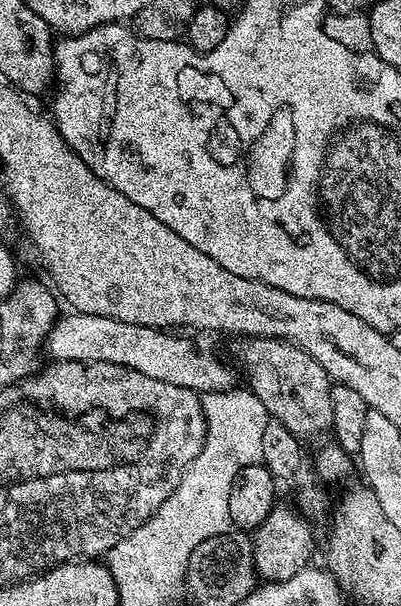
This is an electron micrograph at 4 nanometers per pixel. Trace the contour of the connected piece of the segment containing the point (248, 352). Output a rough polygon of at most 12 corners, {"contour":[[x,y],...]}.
{"contour":[[283,338],[234,354],[270,418],[303,444],[332,431],[332,379]]}

